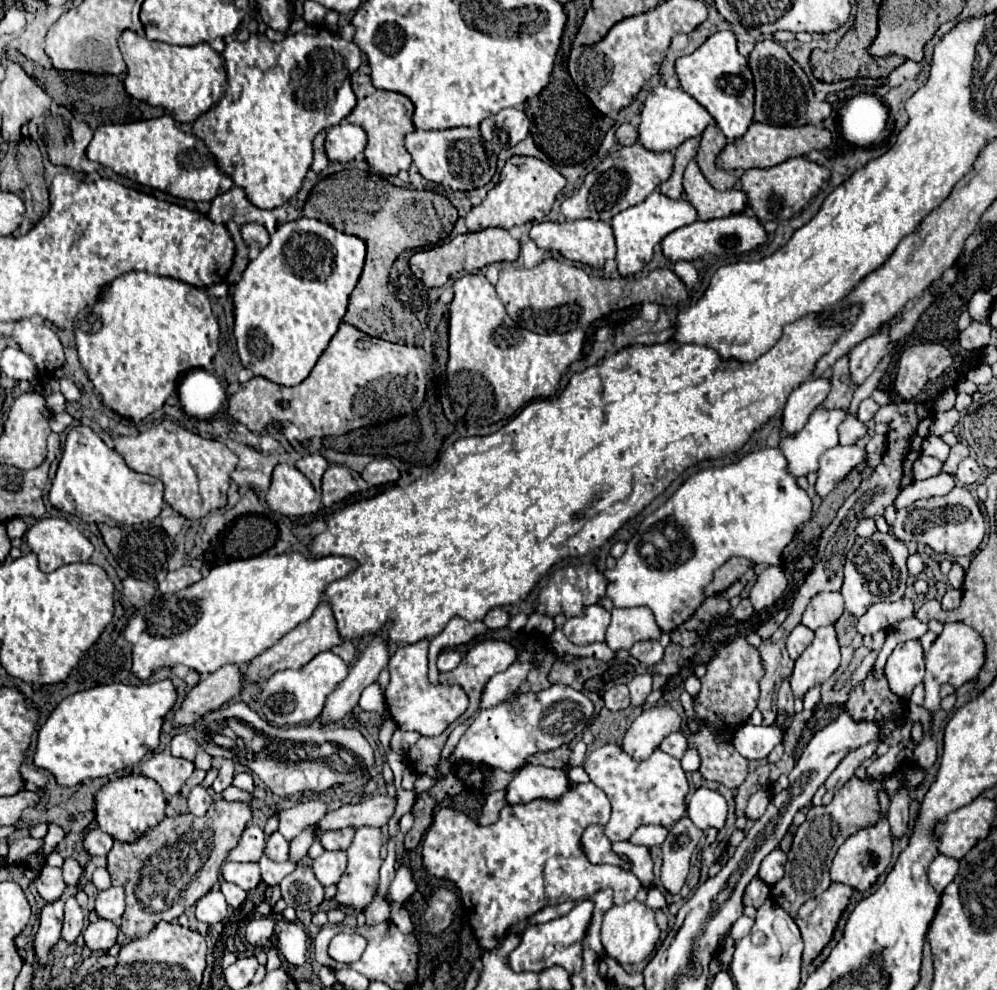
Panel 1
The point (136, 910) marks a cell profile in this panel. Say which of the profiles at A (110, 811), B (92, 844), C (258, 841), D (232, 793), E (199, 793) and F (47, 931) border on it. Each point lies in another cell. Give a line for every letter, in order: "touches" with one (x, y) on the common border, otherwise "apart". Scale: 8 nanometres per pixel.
A: touches (141, 836)
B: touches (110, 849)
C: touches (238, 841)
D: touches (233, 801)
E: touches (205, 812)
F: apart

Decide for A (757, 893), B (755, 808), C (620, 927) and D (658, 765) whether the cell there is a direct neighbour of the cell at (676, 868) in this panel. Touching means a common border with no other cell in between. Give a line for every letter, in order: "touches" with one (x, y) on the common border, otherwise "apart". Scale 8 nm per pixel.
A: apart
B: apart
C: apart
D: touches (677, 820)

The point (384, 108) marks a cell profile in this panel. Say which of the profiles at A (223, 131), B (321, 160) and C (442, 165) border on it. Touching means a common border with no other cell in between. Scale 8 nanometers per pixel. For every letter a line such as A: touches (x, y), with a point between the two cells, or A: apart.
A: touches (355, 102)
B: apart
C: touches (405, 146)

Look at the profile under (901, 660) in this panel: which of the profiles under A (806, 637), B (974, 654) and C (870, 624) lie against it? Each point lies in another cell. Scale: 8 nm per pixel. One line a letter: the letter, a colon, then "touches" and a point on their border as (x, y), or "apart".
A: apart
B: touches (924, 668)
C: apart

